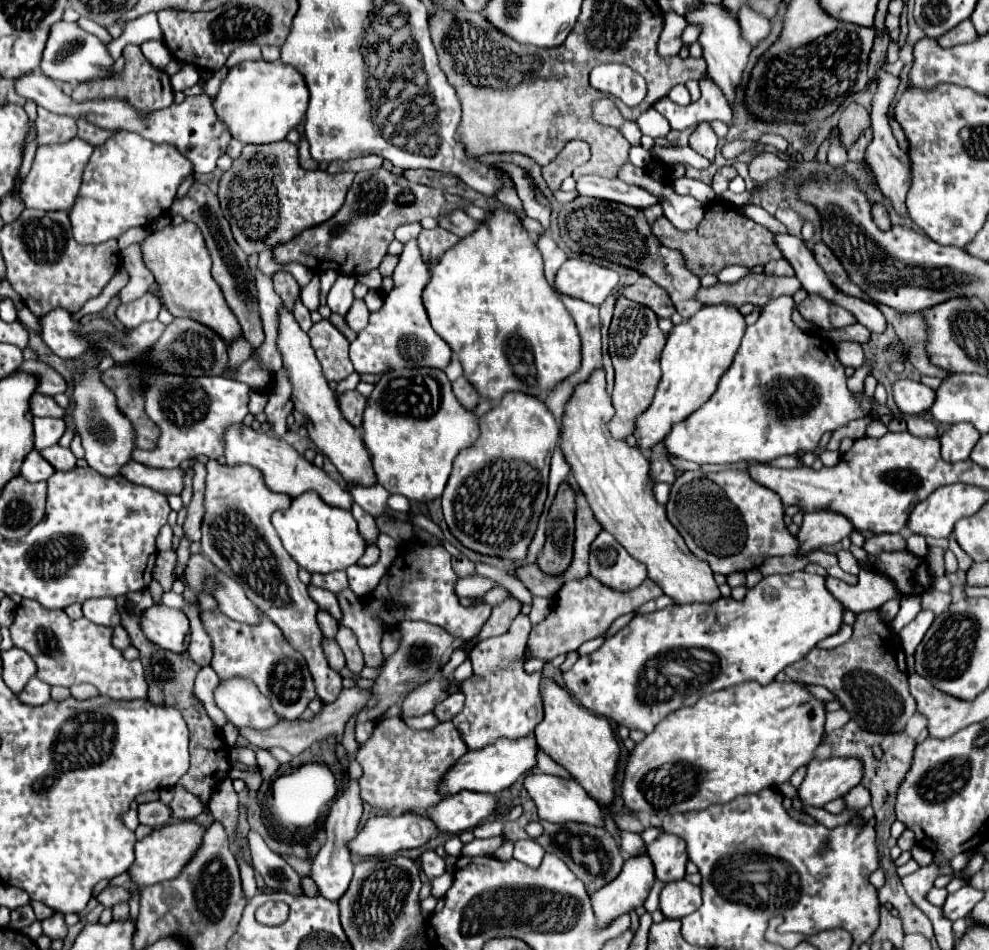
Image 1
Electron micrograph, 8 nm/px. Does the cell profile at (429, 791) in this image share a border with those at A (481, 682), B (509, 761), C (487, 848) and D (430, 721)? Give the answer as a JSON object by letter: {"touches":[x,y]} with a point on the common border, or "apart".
{"A":{"touches":[461,735]},"B":{"touches":[448,771]},"C":"apart","D":{"touches":[419,729]}}

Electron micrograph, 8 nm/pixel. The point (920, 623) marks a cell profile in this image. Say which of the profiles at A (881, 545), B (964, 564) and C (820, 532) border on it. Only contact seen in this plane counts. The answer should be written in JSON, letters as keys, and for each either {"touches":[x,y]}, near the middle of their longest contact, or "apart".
{"A":"apart","B":"apart","C":"apart"}

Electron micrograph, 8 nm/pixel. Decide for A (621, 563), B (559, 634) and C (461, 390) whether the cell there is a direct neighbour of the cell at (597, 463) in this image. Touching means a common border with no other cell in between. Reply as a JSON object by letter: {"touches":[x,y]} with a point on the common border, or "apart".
{"A":{"touches":[627,551]},"B":{"touches":[658,585]},"C":"apart"}

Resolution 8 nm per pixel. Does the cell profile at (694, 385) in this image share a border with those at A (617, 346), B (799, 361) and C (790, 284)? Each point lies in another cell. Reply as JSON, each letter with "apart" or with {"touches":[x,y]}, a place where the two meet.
{"A":{"touches":[656,388]},"B":{"touches":[716,388]},"C":{"touches":[721,303]}}

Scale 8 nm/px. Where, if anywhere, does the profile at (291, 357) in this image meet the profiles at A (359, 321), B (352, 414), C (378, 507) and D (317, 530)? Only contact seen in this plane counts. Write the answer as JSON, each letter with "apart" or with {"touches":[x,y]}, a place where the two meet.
{"A":"apart","B":{"touches":[344,416]},"C":{"touches":[363,486]},"D":"apart"}

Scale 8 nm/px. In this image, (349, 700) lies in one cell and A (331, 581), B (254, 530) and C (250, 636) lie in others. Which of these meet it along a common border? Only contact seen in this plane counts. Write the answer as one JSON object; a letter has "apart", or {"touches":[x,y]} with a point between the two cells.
{"A":"apart","B":{"touches":[335,699]},"C":{"touches":[289,720]}}

